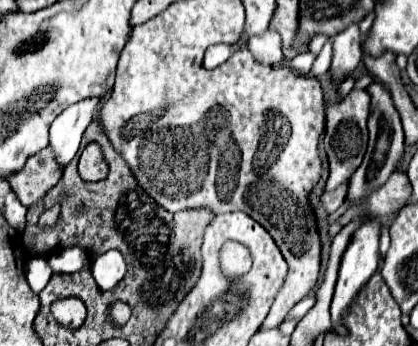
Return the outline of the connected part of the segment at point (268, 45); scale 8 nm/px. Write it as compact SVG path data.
M267 29L261 35L253 35L249 39L249 49L253 51L255 59L265 65L279 65L283 61L281 53L281 35L277 31Z

